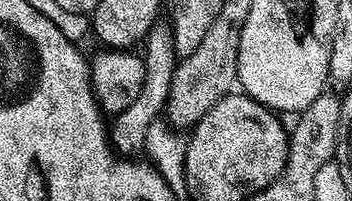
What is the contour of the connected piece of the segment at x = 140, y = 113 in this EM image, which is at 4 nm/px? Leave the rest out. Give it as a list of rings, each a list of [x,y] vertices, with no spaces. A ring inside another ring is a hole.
[[[164,20],[157,21],[148,33],[144,41],[145,50],[142,50],[146,76],[142,82],[142,92],[138,94],[133,104],[115,115],[110,122],[110,142],[121,155],[132,156],[136,151],[144,148],[147,130],[150,124],[162,113],[168,102],[170,84],[173,83],[173,74],[178,65],[178,55],[174,44],[173,30],[171,25]]]

